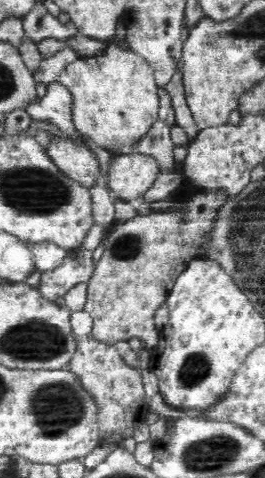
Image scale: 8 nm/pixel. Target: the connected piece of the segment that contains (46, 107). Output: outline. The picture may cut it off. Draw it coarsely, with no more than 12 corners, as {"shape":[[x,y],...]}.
{"shape":[[58,81],[24,110],[48,121],[77,143],[72,118],[73,98]]}

